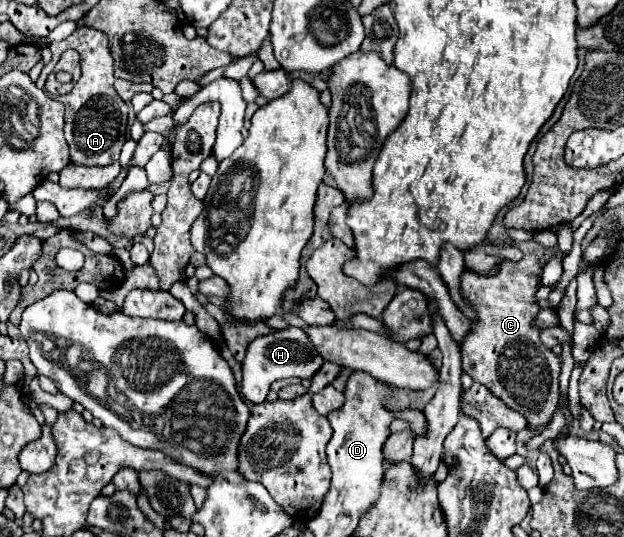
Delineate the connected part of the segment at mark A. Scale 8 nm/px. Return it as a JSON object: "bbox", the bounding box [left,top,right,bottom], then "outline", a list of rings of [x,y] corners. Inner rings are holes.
{"bbox":[37,27,127,165],"outline":[[[81,27],[73,31],[67,39],[51,43],[49,45],[53,59],[49,65],[43,67],[41,75],[37,79],[37,87],[45,90],[47,75],[57,65],[59,57],[67,49],[75,49],[81,55],[81,77],[75,83],[75,87],[67,95],[59,95],[59,99],[65,105],[65,139],[71,151],[71,161],[77,165],[111,165],[119,159],[121,147],[125,143],[125,131],[127,131],[127,105],[119,99],[119,95],[113,89],[113,57],[109,53],[109,41],[107,35]]]}

